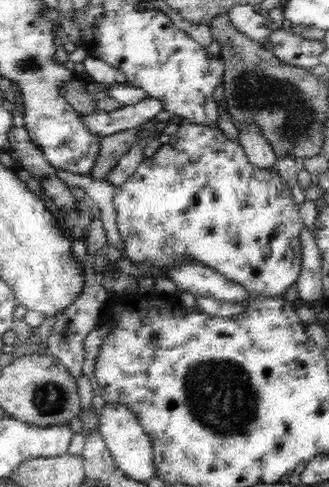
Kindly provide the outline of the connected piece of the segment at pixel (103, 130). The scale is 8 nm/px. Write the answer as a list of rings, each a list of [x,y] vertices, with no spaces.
[[[147,97],[135,104],[127,105],[112,111],[91,111],[81,114],[79,119],[91,134],[100,137],[134,129],[145,124],[163,110],[163,101],[157,97]]]

